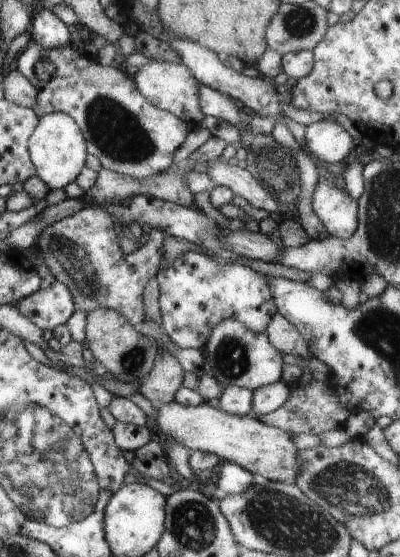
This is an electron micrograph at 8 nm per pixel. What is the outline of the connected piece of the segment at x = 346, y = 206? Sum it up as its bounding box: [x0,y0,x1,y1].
[312,179,359,239]

